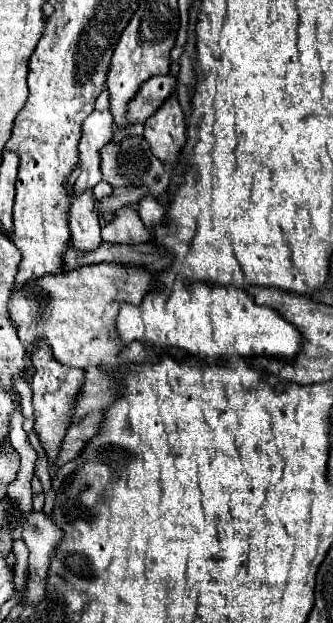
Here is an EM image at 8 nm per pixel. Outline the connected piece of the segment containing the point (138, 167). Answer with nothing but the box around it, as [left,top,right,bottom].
[101,136,171,198]

